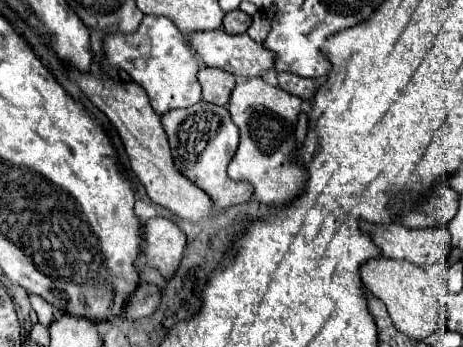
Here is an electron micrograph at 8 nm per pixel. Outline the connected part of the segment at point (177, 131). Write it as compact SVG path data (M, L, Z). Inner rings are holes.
M201 100L195 106L167 112L165 116L161 116L161 122L169 138L175 166L195 186L205 190L219 210L251 200L251 186L247 186L245 182L235 182L227 176L227 164L239 144L239 130L223 106L207 104Z

